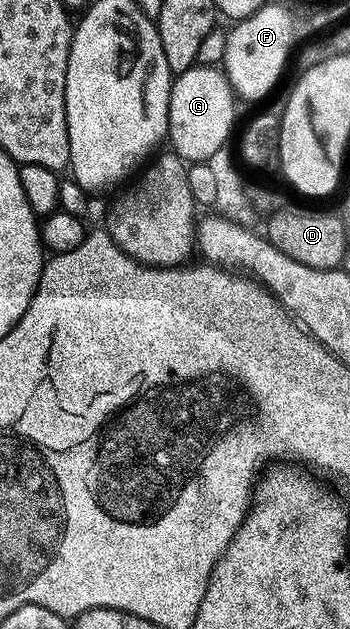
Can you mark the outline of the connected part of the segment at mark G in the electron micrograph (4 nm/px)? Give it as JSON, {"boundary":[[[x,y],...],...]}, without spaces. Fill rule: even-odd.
{"boundary":[[[197,64],[175,75],[168,109],[167,141],[172,142],[171,149],[188,164],[212,160],[232,134],[232,125],[236,122],[236,105],[236,93],[223,69]]]}

